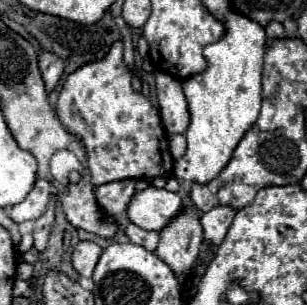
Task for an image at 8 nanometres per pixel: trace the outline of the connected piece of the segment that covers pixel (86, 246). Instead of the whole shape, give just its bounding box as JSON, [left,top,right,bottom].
[71,241,103,277]

